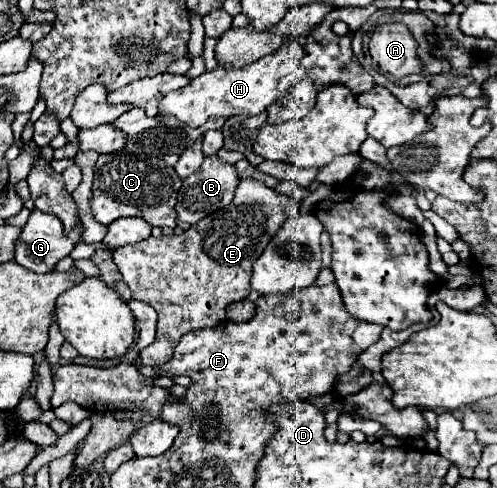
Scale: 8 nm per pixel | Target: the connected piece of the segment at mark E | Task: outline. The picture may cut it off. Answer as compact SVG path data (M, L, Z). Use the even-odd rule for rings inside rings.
M244 179L224 211L208 215L182 235L150 235L144 241L120 247L114 253L114 263L132 289L132 297L152 305L158 313L156 339L140 353L144 365L156 367L170 361L174 347L184 333L216 327L226 321L228 305L250 295L248 283L252 265L286 221L286 209L290 205L292 199L288 195L280 195L260 181Z

